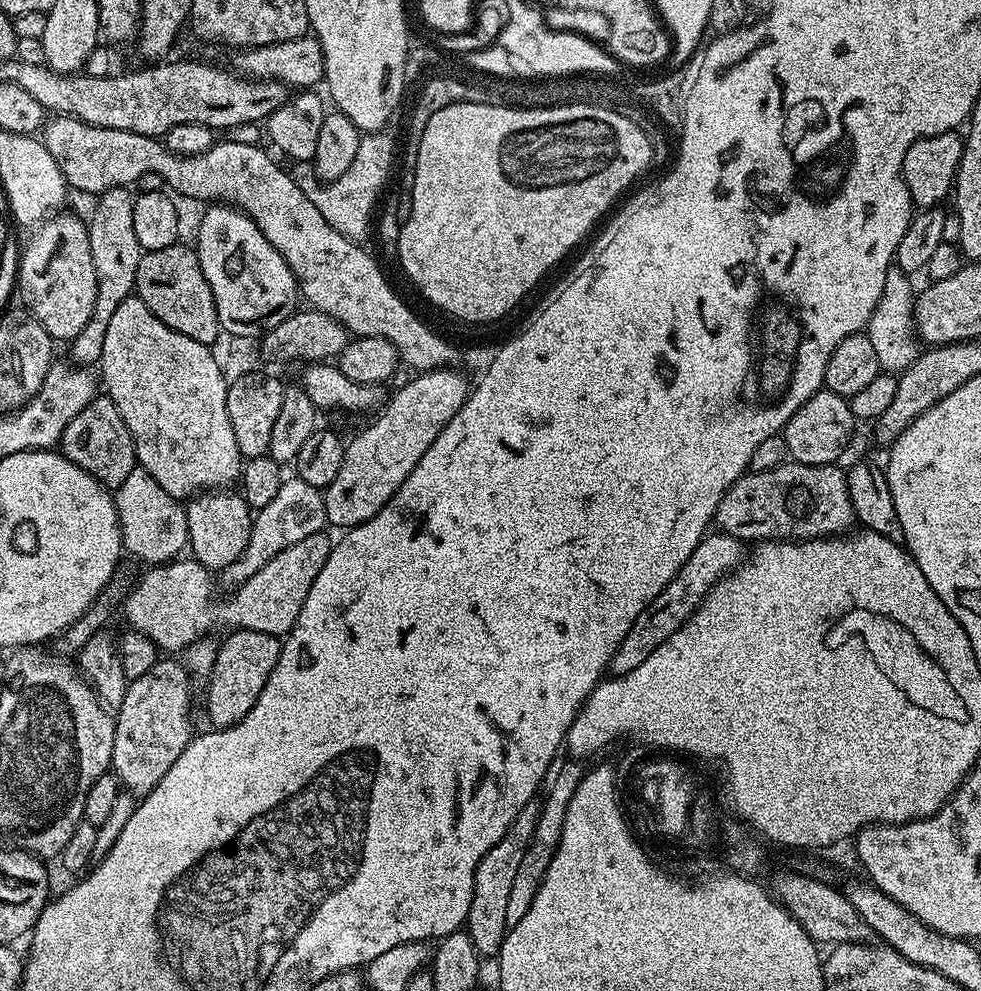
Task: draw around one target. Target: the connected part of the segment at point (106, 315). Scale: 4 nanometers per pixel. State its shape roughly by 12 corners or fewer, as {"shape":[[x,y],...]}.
{"shape":[[111,188],[87,217],[98,294],[71,363],[92,366],[133,295],[142,249],[134,196]]}

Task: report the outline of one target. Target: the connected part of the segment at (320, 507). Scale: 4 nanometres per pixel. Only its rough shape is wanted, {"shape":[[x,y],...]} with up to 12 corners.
{"shape":[[285,479],[253,515],[250,542],[222,570],[254,578],[274,554],[324,532],[323,491]]}

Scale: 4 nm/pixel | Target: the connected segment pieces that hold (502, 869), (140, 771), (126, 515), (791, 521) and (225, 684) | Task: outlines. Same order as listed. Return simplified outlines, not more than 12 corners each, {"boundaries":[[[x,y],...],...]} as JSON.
{"boundaries":[[[526,802],[474,870],[466,931],[499,957],[518,866],[538,826]],[[157,659],[115,709],[111,771],[137,798],[194,735],[193,681]],[[144,468],[114,490],[127,555],[159,566],[188,548],[185,505]],[[843,467],[749,470],[714,524],[741,542],[807,542],[855,520]],[[232,630],[206,681],[208,720],[229,728],[258,702],[281,637]]]}

